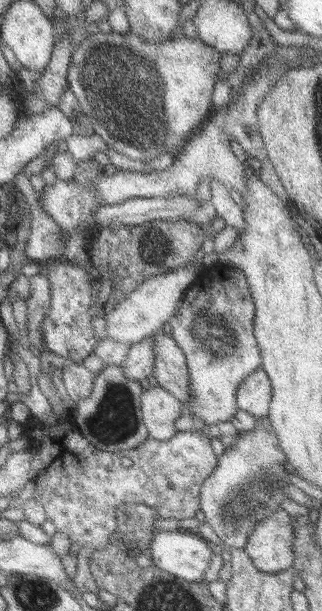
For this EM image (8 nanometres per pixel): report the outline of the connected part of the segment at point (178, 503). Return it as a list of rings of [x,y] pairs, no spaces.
[[[59,397],[59,411],[51,409],[44,419],[37,420],[36,418],[32,420],[27,420],[25,435],[30,446],[28,447],[28,453],[31,455],[31,476],[29,481],[35,483],[39,488],[41,488],[41,494],[37,494],[36,497],[41,496],[41,507],[45,511],[45,520],[51,521],[55,525],[55,531],[65,535],[69,539],[70,543],[76,544],[79,549],[89,549],[89,551],[99,551],[101,547],[108,545],[109,535],[113,534],[116,527],[116,509],[119,505],[125,504],[143,504],[144,506],[150,507],[157,512],[157,515],[161,519],[175,519],[180,520],[183,518],[193,518],[197,510],[199,509],[198,493],[203,483],[203,480],[213,471],[215,464],[217,464],[217,456],[211,451],[210,442],[206,437],[200,432],[195,430],[177,432],[170,439],[166,441],[154,441],[153,439],[145,439],[141,441],[137,446],[128,450],[119,450],[116,452],[102,452],[93,446],[87,439],[81,436],[81,433],[75,428],[73,421],[71,420],[72,414],[65,412],[65,404],[61,397]]]

